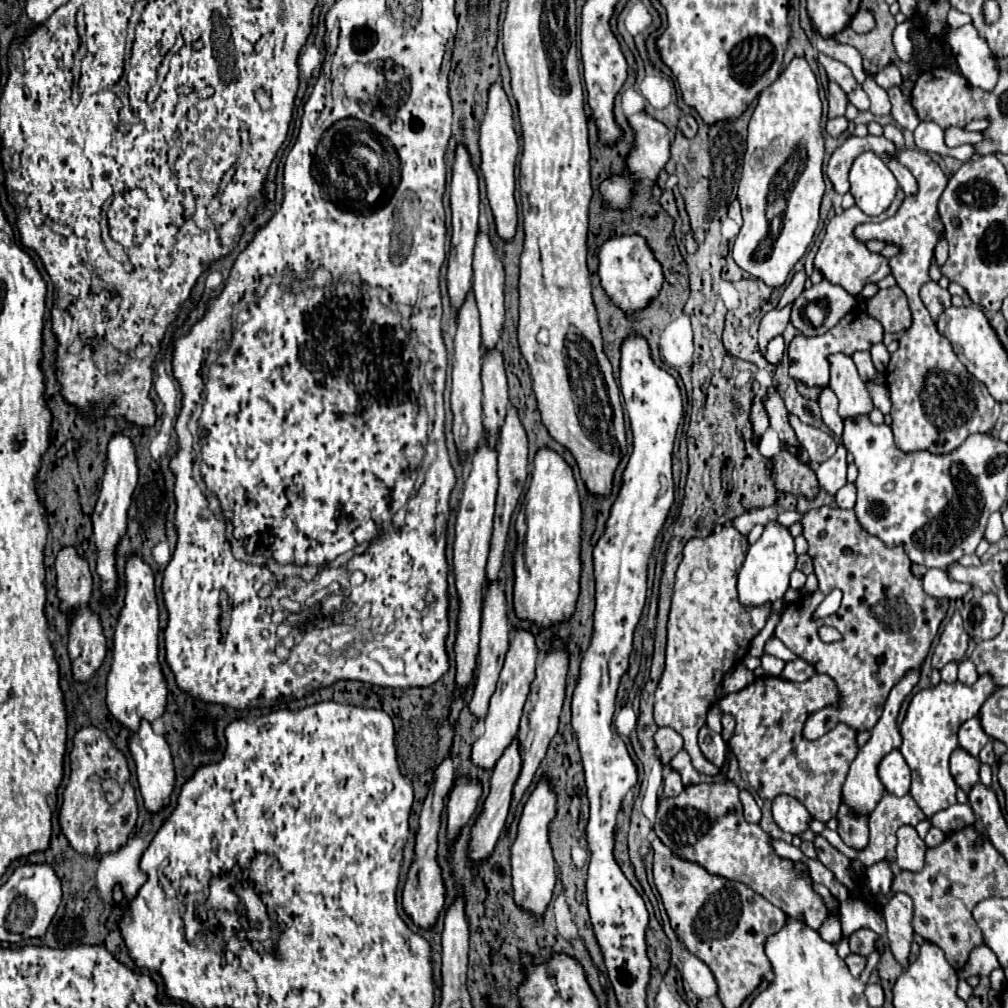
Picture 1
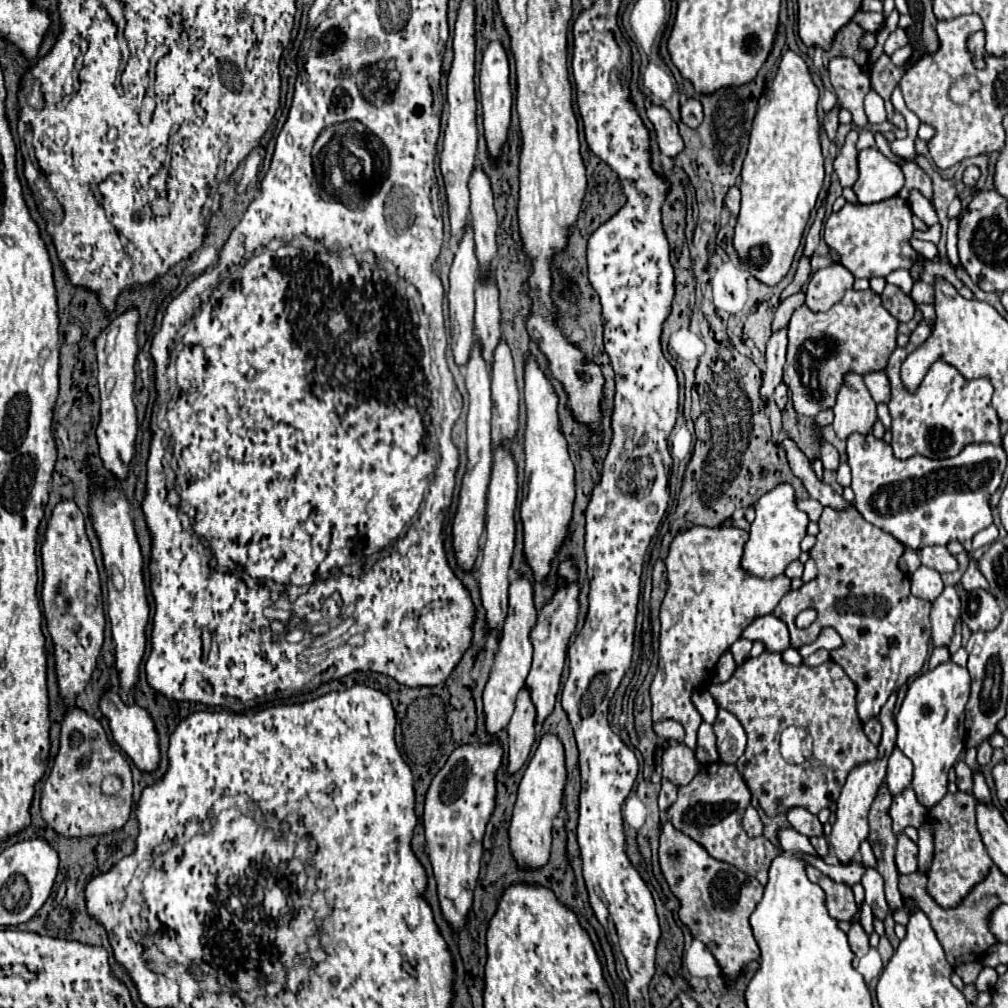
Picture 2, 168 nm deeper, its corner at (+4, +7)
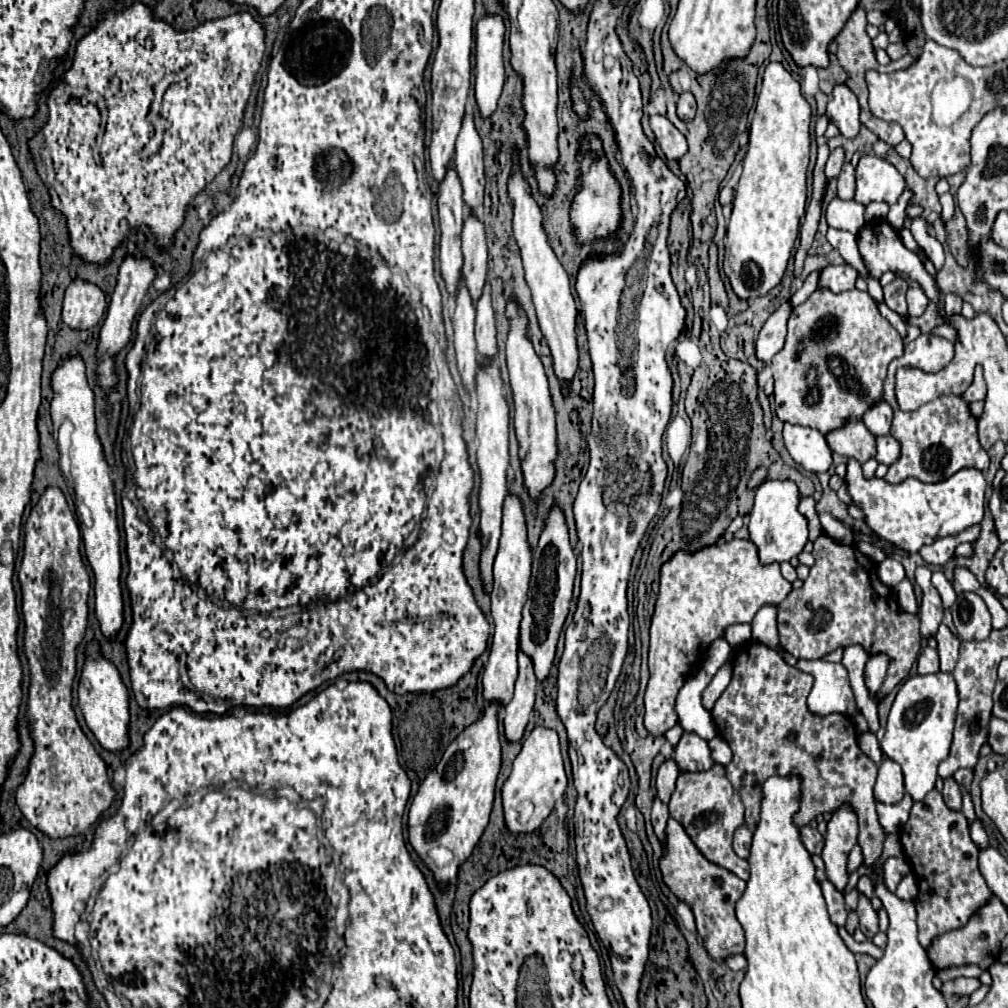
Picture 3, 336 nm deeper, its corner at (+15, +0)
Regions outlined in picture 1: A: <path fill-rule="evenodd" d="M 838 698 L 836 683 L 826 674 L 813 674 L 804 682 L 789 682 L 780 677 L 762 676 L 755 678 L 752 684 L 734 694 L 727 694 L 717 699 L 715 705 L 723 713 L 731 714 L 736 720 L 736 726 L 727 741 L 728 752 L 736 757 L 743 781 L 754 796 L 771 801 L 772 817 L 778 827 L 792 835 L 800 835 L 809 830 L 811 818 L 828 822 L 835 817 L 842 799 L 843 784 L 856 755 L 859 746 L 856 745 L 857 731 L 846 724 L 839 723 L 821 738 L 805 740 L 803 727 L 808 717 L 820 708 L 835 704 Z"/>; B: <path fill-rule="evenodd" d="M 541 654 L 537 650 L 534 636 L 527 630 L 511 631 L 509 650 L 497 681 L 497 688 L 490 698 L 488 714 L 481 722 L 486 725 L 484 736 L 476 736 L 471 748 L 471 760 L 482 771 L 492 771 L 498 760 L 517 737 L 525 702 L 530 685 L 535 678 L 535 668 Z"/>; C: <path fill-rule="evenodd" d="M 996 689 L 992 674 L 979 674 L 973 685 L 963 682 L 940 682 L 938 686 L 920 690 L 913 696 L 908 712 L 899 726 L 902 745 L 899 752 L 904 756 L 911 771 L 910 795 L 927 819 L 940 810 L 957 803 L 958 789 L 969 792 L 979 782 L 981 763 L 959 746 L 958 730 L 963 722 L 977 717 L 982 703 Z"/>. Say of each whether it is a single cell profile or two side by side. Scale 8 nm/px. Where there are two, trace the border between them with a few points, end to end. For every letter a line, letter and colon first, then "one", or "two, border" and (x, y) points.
A: two, border (771, 801), (780, 793), (787, 793), (798, 800), (812, 817)
B: one
C: two, border (958, 746), (948, 758), (948, 768), (959, 788)

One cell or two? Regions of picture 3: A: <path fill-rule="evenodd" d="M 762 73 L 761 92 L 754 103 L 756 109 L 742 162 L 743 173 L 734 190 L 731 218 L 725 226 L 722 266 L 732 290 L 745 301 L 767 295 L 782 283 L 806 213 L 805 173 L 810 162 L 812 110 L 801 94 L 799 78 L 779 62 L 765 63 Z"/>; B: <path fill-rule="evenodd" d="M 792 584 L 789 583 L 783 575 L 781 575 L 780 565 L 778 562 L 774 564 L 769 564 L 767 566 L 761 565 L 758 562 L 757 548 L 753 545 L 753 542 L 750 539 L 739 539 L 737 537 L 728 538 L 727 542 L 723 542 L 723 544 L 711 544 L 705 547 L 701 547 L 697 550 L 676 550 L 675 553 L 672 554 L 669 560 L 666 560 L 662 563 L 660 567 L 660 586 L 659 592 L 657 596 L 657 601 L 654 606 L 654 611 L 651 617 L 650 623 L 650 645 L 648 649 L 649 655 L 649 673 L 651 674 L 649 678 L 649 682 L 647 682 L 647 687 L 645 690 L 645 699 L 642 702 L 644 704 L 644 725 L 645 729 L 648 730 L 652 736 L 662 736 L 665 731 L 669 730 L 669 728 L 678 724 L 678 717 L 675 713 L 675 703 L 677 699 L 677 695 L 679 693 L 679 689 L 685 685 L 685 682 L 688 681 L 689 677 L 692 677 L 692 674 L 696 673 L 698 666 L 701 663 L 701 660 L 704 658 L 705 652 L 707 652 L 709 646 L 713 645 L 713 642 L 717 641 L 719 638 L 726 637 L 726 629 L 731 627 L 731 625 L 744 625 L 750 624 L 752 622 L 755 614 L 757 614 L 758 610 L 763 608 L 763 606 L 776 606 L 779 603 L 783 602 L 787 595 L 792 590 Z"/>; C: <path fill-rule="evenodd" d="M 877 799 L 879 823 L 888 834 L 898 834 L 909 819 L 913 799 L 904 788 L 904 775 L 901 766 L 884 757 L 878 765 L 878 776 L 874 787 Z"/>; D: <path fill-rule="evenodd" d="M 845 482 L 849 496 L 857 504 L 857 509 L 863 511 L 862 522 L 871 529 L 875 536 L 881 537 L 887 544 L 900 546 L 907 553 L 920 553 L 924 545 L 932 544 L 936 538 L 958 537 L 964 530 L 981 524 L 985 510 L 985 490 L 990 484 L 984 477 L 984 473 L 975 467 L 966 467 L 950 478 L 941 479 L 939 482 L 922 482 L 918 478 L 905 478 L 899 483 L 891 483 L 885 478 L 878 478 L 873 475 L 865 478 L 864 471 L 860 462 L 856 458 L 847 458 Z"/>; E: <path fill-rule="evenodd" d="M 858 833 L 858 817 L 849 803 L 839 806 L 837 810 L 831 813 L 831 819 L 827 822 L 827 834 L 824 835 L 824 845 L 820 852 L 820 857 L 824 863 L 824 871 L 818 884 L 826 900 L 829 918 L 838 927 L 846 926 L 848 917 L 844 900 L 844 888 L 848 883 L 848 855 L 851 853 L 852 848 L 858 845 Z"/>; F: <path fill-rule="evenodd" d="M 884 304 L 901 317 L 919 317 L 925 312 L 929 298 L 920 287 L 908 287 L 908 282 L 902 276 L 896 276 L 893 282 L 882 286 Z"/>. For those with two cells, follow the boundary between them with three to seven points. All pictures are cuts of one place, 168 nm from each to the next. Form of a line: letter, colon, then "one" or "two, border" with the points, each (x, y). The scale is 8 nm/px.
A: one
B: one
C: two, border (905, 792), (894, 803), (877, 802)
D: one
E: two, border (823, 876), (833, 884), (843, 893)
F: two, border (908, 287), (905, 292), (908, 316)

